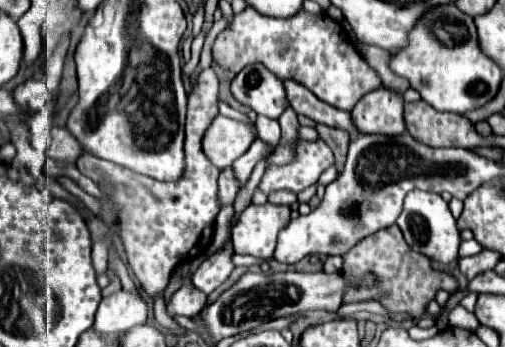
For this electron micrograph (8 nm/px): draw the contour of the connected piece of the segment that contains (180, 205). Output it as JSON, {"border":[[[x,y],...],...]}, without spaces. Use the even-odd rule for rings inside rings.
{"border":[[[212,67],[198,75],[194,91],[188,95],[186,113],[186,173],[176,183],[164,183],[146,175],[132,173],[126,167],[98,159],[90,153],[78,157],[76,167],[82,175],[90,177],[102,191],[106,191],[118,209],[120,239],[124,243],[128,263],[142,283],[144,291],[154,297],[170,283],[174,269],[198,257],[212,241],[216,215],[220,211],[218,201],[218,175],[220,169],[210,163],[202,151],[202,135],[212,119],[218,115],[218,79]]]}

